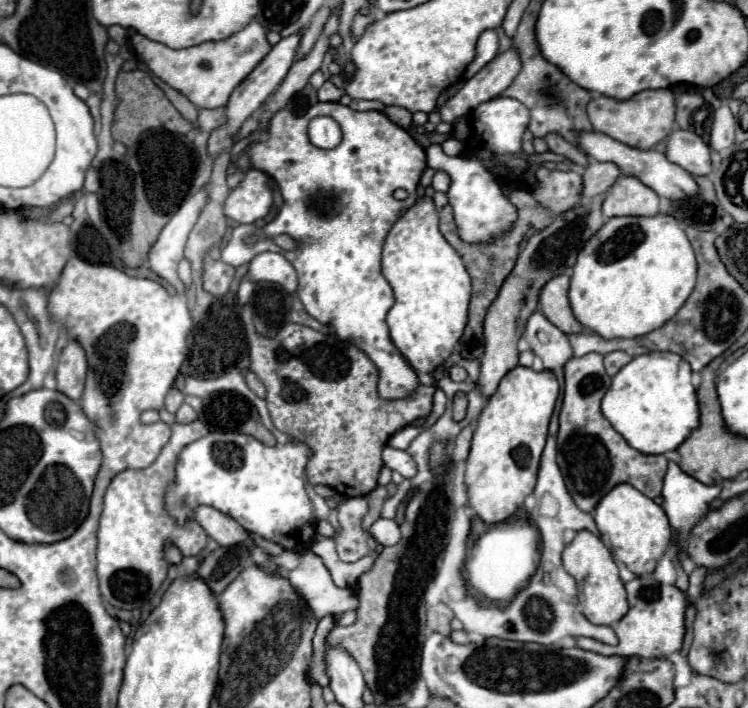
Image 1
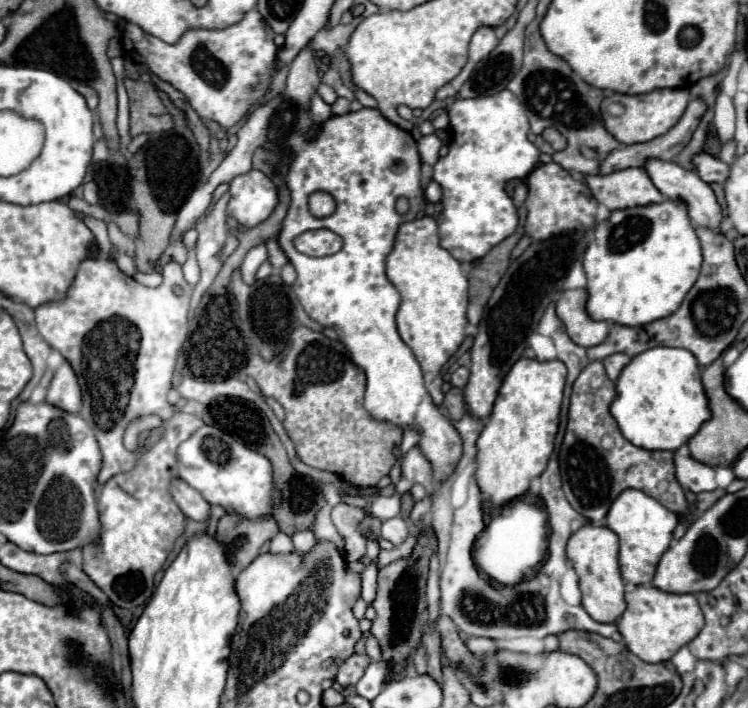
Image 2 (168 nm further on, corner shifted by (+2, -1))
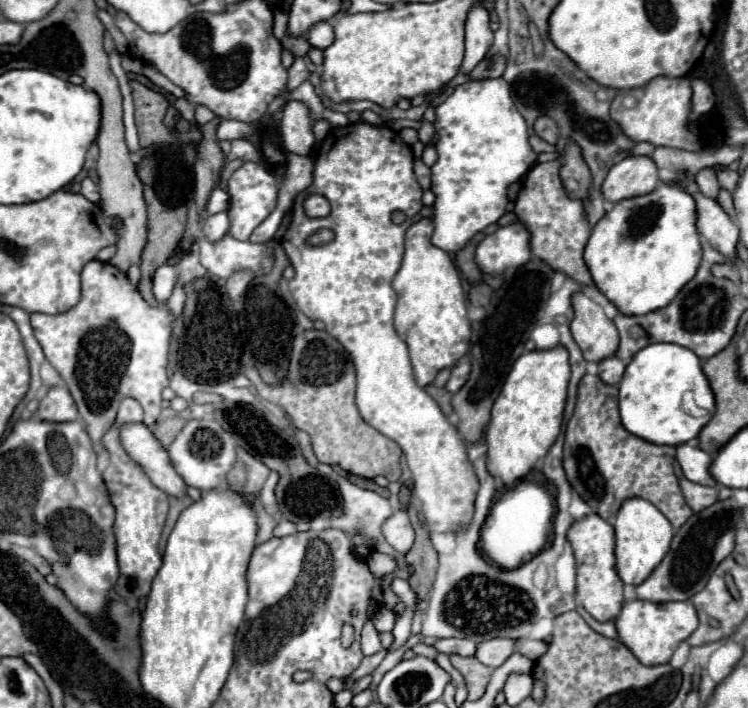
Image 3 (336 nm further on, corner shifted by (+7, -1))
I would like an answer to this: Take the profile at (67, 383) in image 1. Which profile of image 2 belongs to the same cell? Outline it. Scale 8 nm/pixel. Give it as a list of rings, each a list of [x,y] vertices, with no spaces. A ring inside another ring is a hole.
[[[64,361],[62,367],[56,371],[50,387],[46,401],[66,413],[78,413],[82,405],[82,393],[78,387],[78,379],[72,371],[72,367]]]

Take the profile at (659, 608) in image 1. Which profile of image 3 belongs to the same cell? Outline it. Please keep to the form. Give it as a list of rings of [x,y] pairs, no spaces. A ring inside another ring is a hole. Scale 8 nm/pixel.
[[[643,599],[627,601],[615,619],[619,641],[643,663],[661,665],[667,663],[681,641],[685,641],[697,629],[697,611],[689,601],[653,603]]]

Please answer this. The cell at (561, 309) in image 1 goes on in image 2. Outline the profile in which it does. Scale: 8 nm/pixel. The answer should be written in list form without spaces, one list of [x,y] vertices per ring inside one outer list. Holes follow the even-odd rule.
[[[566,289],[560,299],[556,313],[564,321],[570,339],[580,347],[596,347],[600,345],[610,331],[608,321],[594,321],[586,313],[588,291],[586,289]]]

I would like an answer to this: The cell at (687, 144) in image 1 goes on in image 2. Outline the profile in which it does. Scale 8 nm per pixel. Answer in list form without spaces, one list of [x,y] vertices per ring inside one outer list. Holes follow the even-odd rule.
[[[700,153],[694,157],[694,163],[698,167],[698,177],[706,183],[724,183],[728,179],[730,173],[730,165],[722,163],[720,159],[708,155],[708,153]]]

